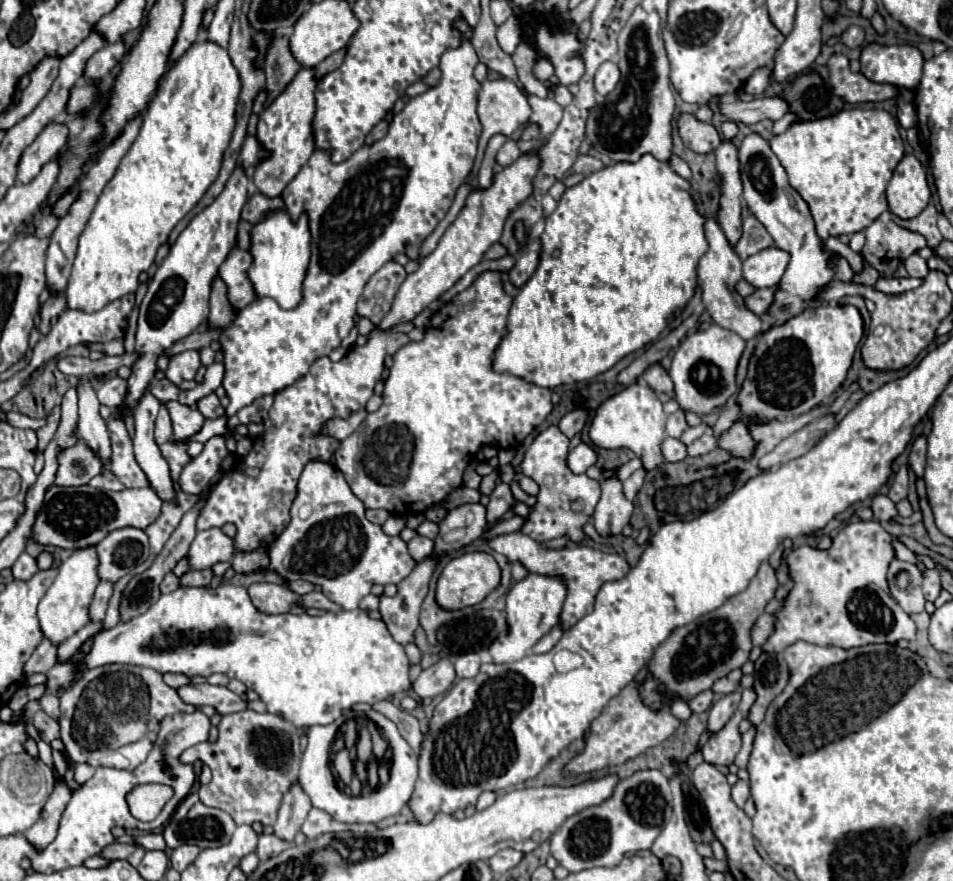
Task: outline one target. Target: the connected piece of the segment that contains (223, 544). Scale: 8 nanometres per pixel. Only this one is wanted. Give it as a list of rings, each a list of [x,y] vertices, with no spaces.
[[[220,527],[198,531],[190,545],[190,569],[208,569],[218,561],[230,561],[234,555],[234,539]]]

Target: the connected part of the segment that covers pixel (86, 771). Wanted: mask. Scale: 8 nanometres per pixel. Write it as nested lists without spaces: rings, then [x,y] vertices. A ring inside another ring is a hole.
[[[76,765],[76,769],[74,769],[74,781],[78,783],[78,785],[82,785],[82,783],[86,783],[90,777],[94,775],[94,767],[90,767],[90,765]]]

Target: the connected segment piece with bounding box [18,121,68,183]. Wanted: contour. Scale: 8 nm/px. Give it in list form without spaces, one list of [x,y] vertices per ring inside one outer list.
[[[48,123],[44,131],[36,137],[32,145],[28,145],[20,157],[18,163],[18,181],[28,183],[32,181],[44,163],[56,157],[58,151],[62,151],[68,143],[68,127],[64,123]]]

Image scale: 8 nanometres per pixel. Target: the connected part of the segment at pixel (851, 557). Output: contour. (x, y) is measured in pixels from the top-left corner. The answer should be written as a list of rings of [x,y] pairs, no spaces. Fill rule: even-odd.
[[[856,521],[840,527],[830,549],[818,549],[812,545],[802,545],[786,555],[790,579],[794,587],[782,603],[782,609],[774,613],[774,633],[762,645],[764,653],[780,653],[796,641],[808,641],[814,645],[834,645],[842,649],[862,647],[870,643],[896,643],[900,639],[914,641],[916,625],[912,617],[894,601],[888,591],[886,573],[894,559],[892,537],[878,521]]]

